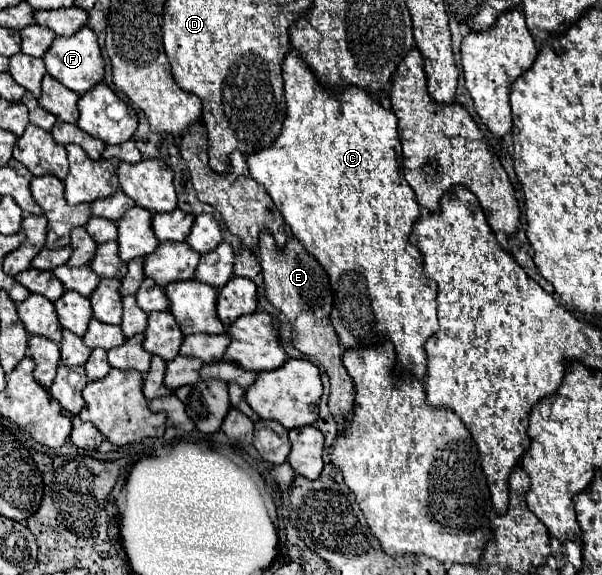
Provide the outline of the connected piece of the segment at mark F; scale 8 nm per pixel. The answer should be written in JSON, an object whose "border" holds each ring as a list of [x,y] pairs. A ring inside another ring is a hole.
{"border":[[[82,27],[72,37],[56,37],[52,47],[44,55],[44,63],[46,63],[48,73],[56,81],[60,81],[62,85],[66,85],[68,89],[80,95],[104,79],[104,59],[98,47],[98,37],[90,27]]]}

